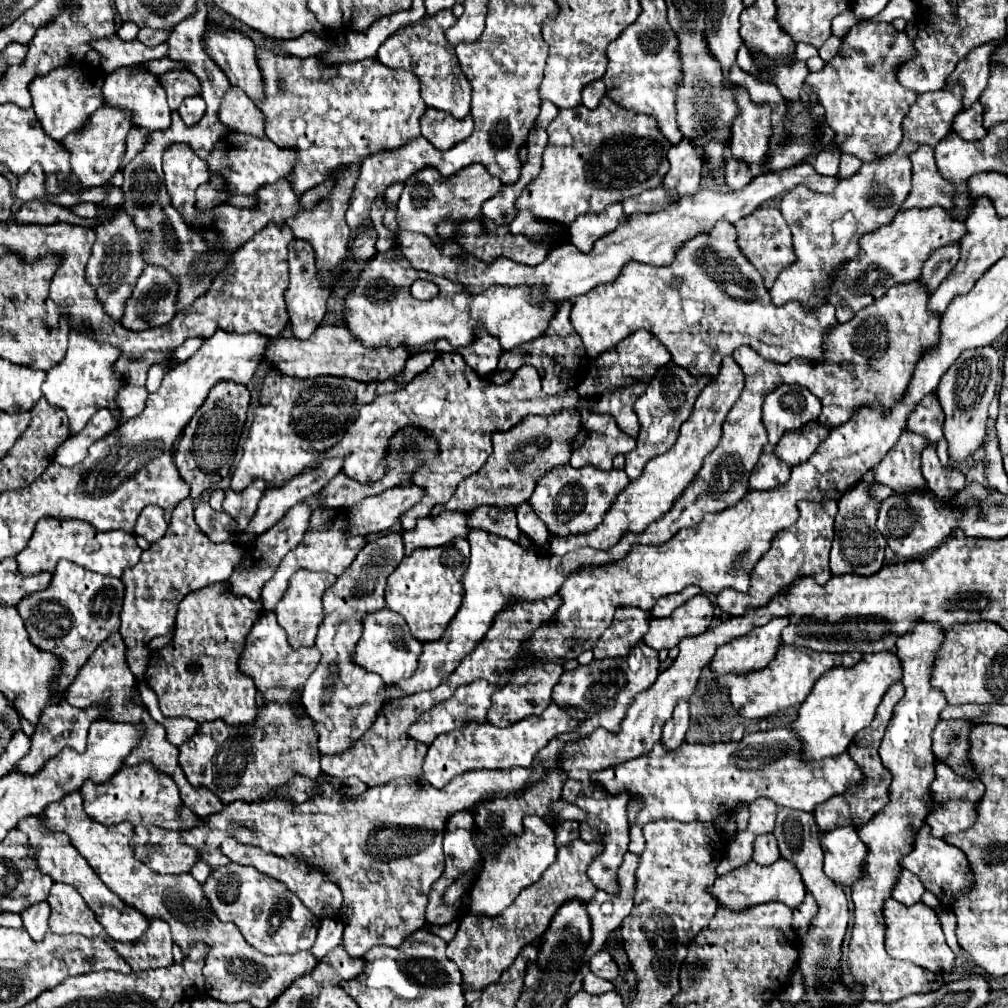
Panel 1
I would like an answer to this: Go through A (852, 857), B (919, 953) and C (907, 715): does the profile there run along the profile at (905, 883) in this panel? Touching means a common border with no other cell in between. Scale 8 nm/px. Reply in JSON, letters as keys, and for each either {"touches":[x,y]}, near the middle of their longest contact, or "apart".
{"A":"apart","B":{"touches":[903,903]},"C":{"touches":[896,883]}}

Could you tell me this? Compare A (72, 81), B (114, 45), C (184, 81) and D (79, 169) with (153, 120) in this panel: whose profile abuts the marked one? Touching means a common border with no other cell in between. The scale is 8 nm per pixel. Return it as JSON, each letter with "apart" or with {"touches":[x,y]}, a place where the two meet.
{"A":{"touches":[101,88]},"B":{"touches":[123,66]},"C":{"touches":[165,93]},"D":{"touches":[124,108]}}

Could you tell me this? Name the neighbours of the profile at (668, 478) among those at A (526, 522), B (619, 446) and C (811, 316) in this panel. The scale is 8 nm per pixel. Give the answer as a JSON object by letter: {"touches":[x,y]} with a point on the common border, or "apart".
{"A":{"touches":[550,543]},"B":"apart","C":{"touches":[720,365]}}

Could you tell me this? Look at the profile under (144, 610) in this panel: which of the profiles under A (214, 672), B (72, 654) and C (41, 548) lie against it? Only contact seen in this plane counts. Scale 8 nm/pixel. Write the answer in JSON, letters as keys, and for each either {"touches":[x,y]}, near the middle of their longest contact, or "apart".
{"A":{"touches":[190,593]},"B":{"touches":[122,603]},"C":{"touches":[132,565]}}

